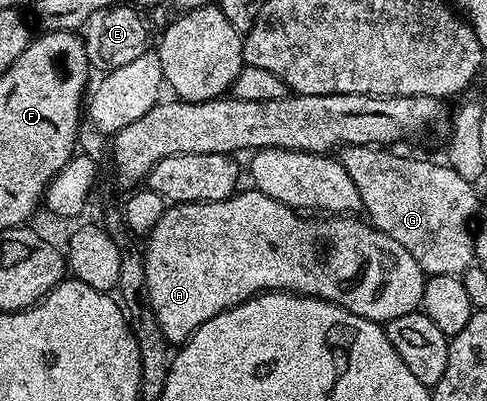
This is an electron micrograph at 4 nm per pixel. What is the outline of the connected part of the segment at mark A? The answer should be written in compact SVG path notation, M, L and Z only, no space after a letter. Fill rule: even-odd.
M248 187L245 193L237 191L231 197L221 201L191 201L181 205L169 204L151 233L147 234L148 246L144 245L142 249L145 267L144 293L147 305L153 309L154 315L157 316L158 326L162 329L162 335L169 343L183 343L191 337L194 331L198 331L198 327L202 327L202 323L214 319L214 315L232 309L246 299L257 297L259 293L273 291L287 291L298 293L302 297L317 297L323 301L333 301L335 305L342 306L343 309L354 315L365 317L377 323L387 323L398 319L398 315L417 312L422 303L422 291L426 280L424 269L418 267L418 259L414 259L414 255L410 255L410 251L406 251L406 247L402 247L402 243L394 243L394 239L390 239L390 235L386 235L367 220L361 219L359 221L360 219L356 215L301 216L297 210L291 209L289 205L278 203L278 199L270 199L255 187Z

